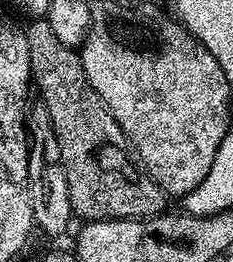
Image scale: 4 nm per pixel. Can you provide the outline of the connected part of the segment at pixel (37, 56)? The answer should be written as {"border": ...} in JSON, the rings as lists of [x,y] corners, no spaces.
{"border":[[[47,17],[29,23],[24,35],[30,48],[34,86],[40,89],[39,101],[46,108],[58,140],[73,215],[80,220],[101,222],[111,218],[155,218],[165,213],[164,191],[126,149],[122,128],[110,116],[102,96],[86,80],[79,53],[54,36]]]}

